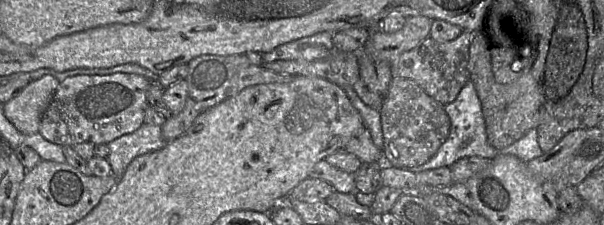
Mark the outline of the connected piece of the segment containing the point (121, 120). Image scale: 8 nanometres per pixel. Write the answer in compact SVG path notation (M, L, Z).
M127 73L68 77L59 83L43 113L39 133L47 141L61 147L74 147L85 142L108 145L144 124L148 106L146 93L152 80L155 78Z

